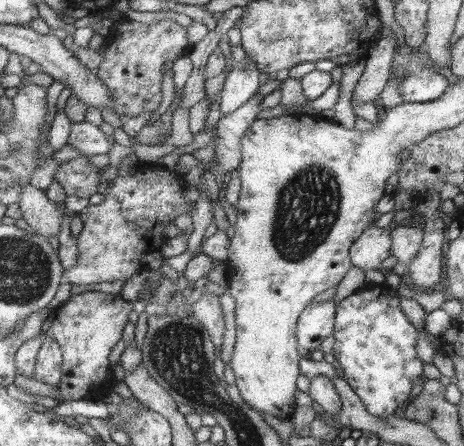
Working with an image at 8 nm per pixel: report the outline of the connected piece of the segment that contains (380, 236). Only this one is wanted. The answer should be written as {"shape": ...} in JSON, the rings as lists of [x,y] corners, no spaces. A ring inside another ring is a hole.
{"shape":[[[371,224],[363,236],[351,246],[351,262],[359,266],[361,270],[379,270],[381,274],[387,274],[389,270],[381,268],[381,260],[391,256],[391,232],[389,228],[377,228]]]}

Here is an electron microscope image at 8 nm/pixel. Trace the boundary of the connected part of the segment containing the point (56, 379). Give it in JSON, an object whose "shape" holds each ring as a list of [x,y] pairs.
{"shape":[[[43,334],[43,342],[37,354],[37,364],[33,370],[33,380],[43,382],[43,384],[51,384],[51,388],[59,388],[63,376],[59,372],[59,364],[61,364],[61,352],[59,350],[59,342],[55,342],[55,338],[47,338],[47,334]]]}

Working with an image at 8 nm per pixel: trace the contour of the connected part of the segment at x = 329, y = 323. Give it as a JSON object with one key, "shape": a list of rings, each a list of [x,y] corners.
{"shape":[[[333,300],[311,302],[299,316],[299,358],[309,358],[313,350],[321,346],[325,338],[329,338],[335,328],[335,312],[337,304]]]}

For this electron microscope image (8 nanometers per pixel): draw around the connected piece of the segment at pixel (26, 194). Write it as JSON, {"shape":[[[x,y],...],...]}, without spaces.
{"shape":[[[21,184],[21,194],[19,194],[19,210],[21,210],[21,220],[29,224],[29,232],[41,234],[41,236],[51,236],[59,232],[61,224],[61,212],[57,210],[57,204],[47,200],[45,190],[33,188],[31,184]]]}

